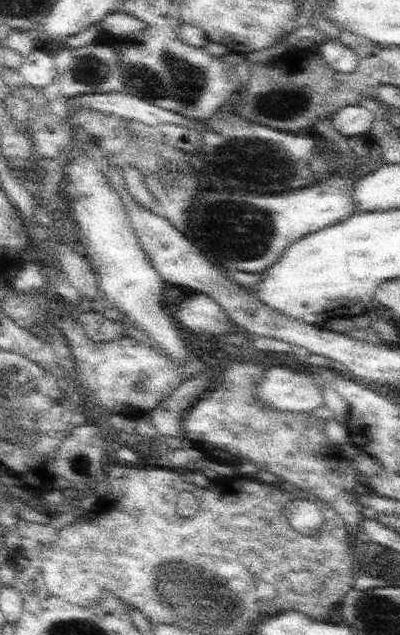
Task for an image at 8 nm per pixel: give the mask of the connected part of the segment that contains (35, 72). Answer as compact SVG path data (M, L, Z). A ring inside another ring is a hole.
M35 49L29 56L23 58L18 72L30 86L51 91L57 75L54 56Z

